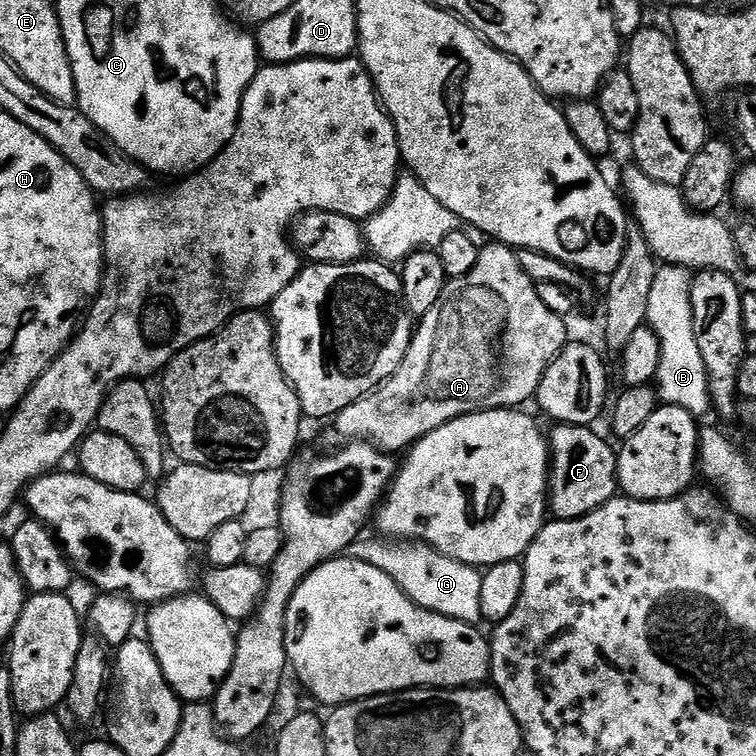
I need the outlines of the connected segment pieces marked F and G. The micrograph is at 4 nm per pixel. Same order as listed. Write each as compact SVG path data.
M561 424L547 437L550 453L548 469L548 506L558 520L582 518L601 508L618 492L615 447L611 448L591 427L583 424Z
M357 539L352 545L351 555L370 566L378 566L382 574L394 578L398 587L418 606L473 626L481 623L482 575L473 565L458 562L420 540L364 539Z

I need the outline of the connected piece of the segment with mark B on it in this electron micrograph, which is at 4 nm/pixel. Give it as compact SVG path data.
M661 263L656 269L654 286L650 290L647 327L658 334L660 361L654 387L659 399L665 404L682 406L692 416L703 418L708 408L713 407L712 395L708 389L706 362L698 350L698 338L694 338L694 310L690 290L693 273L680 265Z

